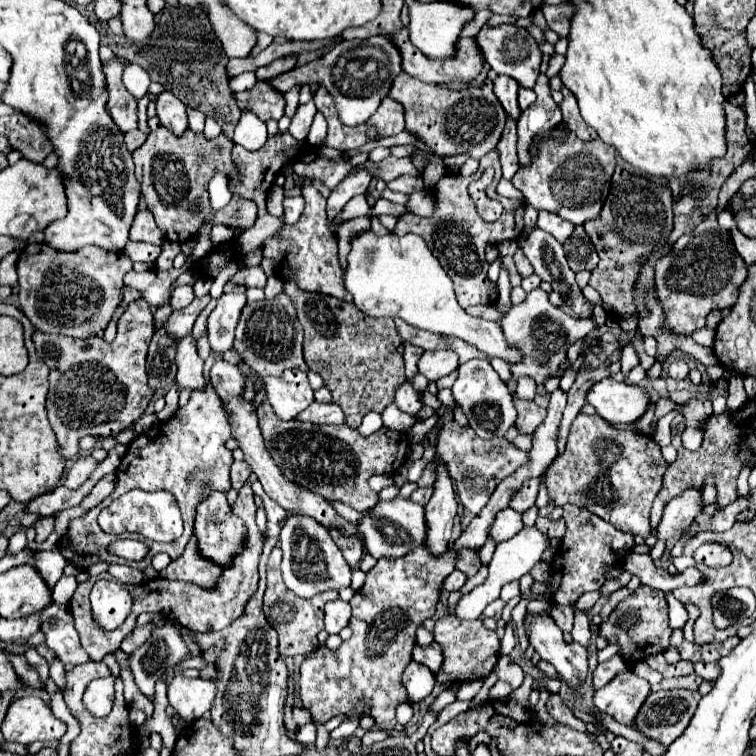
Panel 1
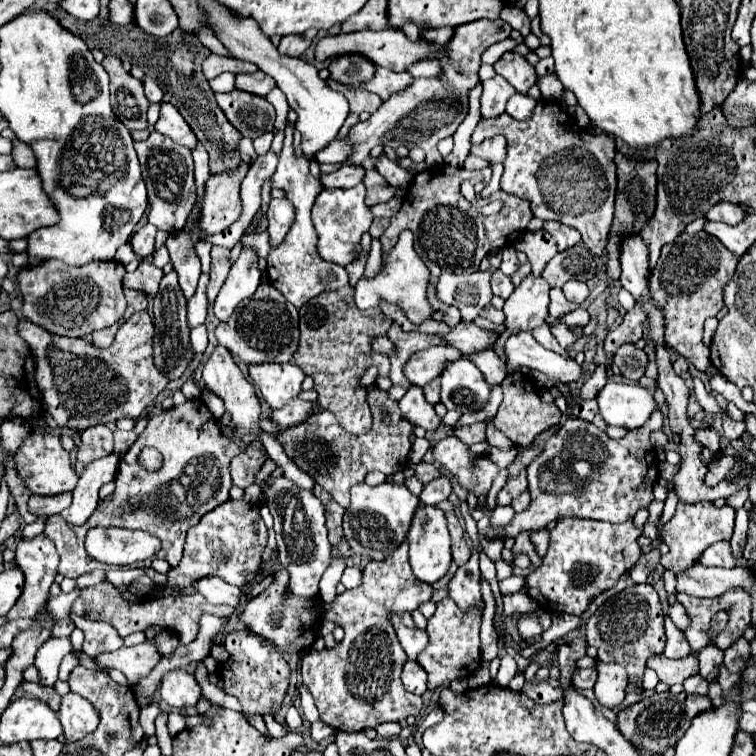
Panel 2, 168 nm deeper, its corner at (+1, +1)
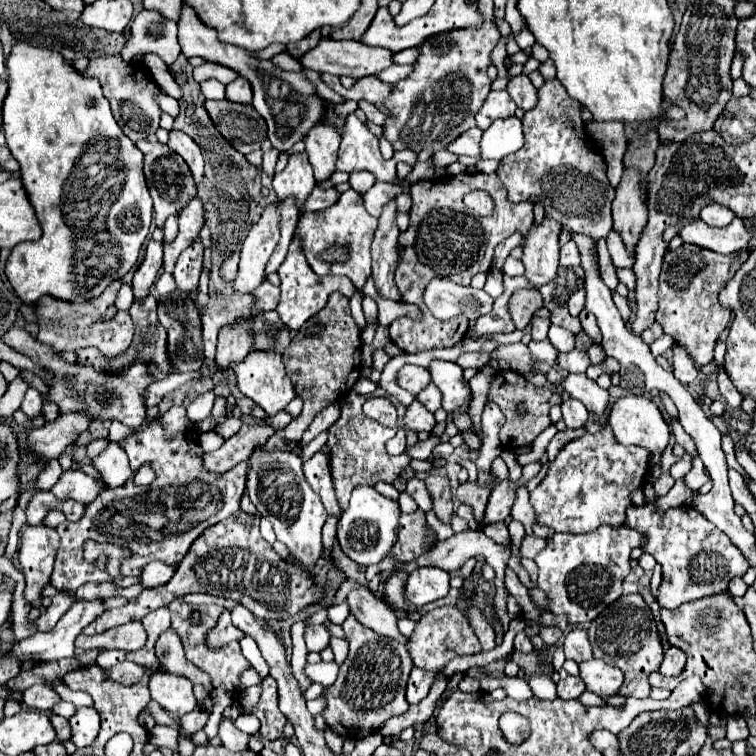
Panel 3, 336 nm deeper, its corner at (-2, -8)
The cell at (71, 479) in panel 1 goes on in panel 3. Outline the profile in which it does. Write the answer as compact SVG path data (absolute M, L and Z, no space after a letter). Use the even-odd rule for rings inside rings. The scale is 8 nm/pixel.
M94 438L88 446L86 446L86 456L90 460L94 460L96 456L100 456L104 452L104 448L108 446L108 440L106 438Z

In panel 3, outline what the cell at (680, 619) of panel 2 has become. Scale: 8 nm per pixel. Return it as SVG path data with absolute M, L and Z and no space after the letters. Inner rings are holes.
M656 502L630 506L626 510L626 524L648 536L644 552L650 552L656 562L662 564L662 584L658 592L658 604L662 608L674 610L684 602L726 592L730 578L744 576L748 570L746 558L738 554L738 548L730 542L730 538L726 538L722 530L718 530L692 506L670 508L664 516L656 514Z

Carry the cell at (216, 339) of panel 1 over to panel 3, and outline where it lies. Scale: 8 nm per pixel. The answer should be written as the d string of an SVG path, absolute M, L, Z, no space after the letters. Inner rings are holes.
M274 202L262 212L262 218L256 222L256 226L252 226L242 244L238 276L232 282L234 294L252 294L252 290L256 290L264 282L264 268L268 256L274 252L274 246L278 244L278 238L280 230Z

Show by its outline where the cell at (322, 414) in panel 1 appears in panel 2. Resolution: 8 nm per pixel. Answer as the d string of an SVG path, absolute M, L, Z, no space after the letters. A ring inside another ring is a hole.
M295 397L295 399L287 401L281 409L273 409L271 415L269 415L269 419L275 421L275 423L279 423L279 425L297 425L303 419L307 419L311 407L313 407L311 401L303 401L303 399Z

